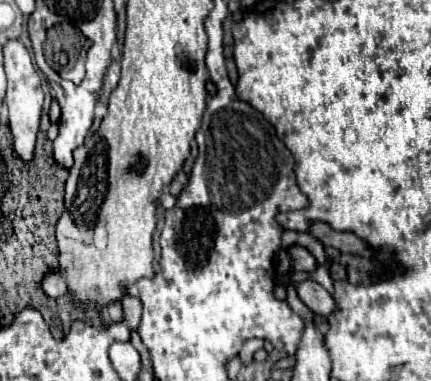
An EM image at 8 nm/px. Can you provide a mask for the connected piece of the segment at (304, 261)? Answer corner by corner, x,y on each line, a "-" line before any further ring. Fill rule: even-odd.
291,246
289,250
289,256
291,256
291,266
295,266
295,272
299,272
299,270
305,270
305,272
311,272
311,270
315,270
315,258
313,258
313,254
309,254
309,250
307,248
303,248
303,246

